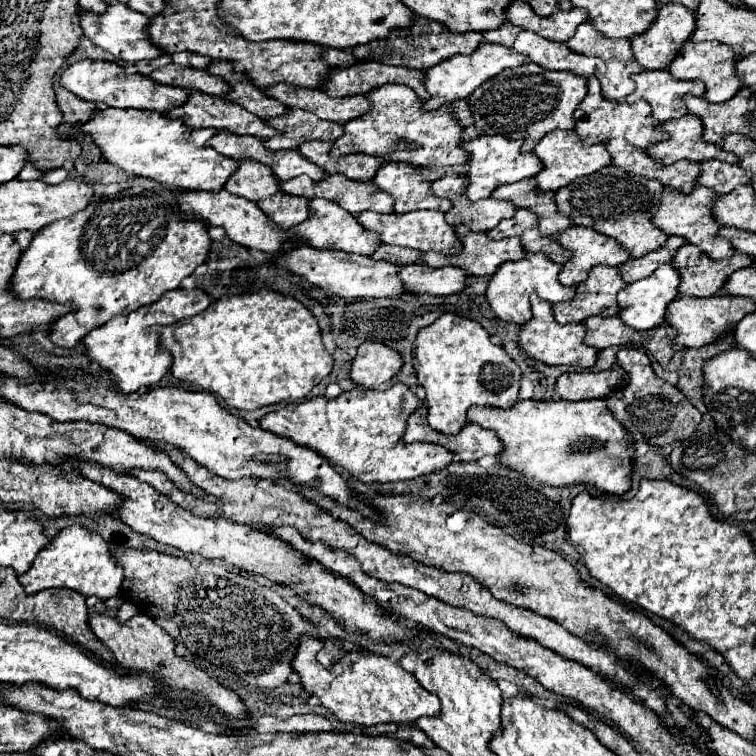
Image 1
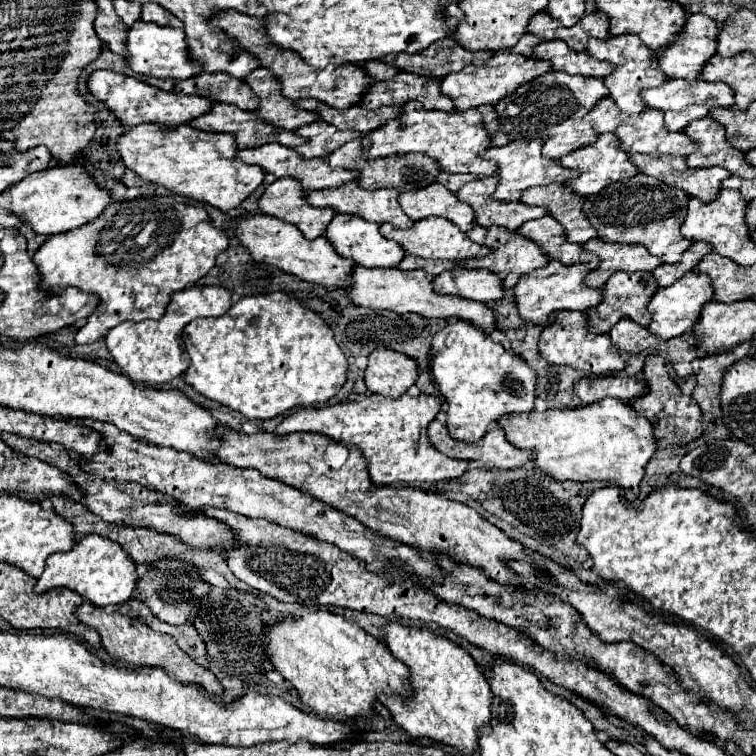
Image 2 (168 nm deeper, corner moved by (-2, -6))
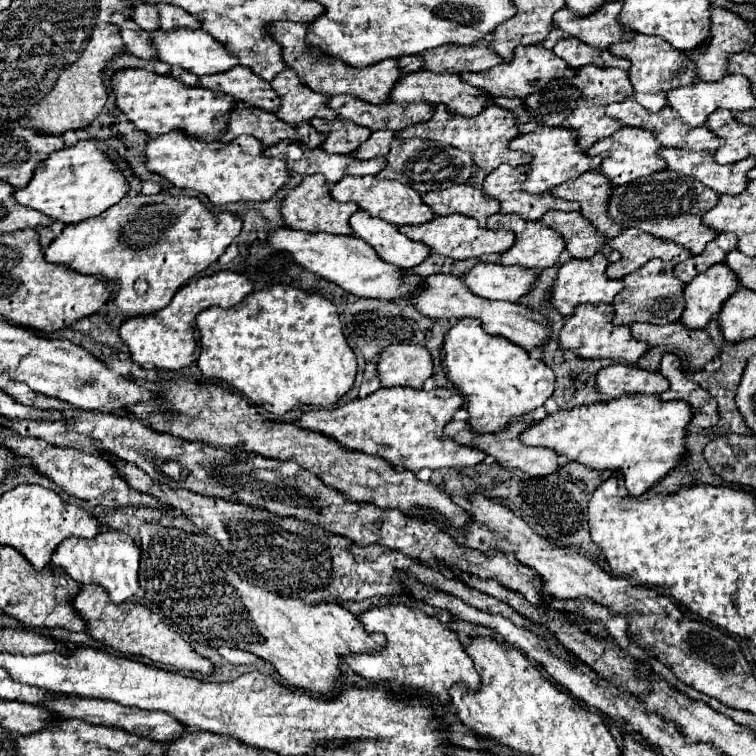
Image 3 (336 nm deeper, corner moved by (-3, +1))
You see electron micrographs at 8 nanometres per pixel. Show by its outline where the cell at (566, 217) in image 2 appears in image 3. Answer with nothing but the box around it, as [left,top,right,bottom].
[550,172,622,238]

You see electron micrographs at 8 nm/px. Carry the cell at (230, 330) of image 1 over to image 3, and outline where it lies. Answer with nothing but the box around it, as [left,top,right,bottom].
[196,284,356,414]

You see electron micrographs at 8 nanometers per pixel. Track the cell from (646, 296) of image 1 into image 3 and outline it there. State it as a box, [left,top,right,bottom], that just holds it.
[684,264,740,328]

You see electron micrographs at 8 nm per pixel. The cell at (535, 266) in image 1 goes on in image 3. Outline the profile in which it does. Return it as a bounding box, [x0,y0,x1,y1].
[552,252,622,316]

